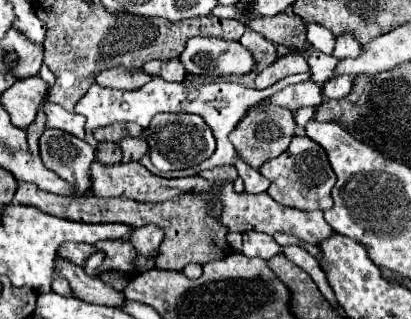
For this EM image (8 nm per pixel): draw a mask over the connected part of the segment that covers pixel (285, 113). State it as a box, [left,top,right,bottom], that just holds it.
[230,105,296,169]

